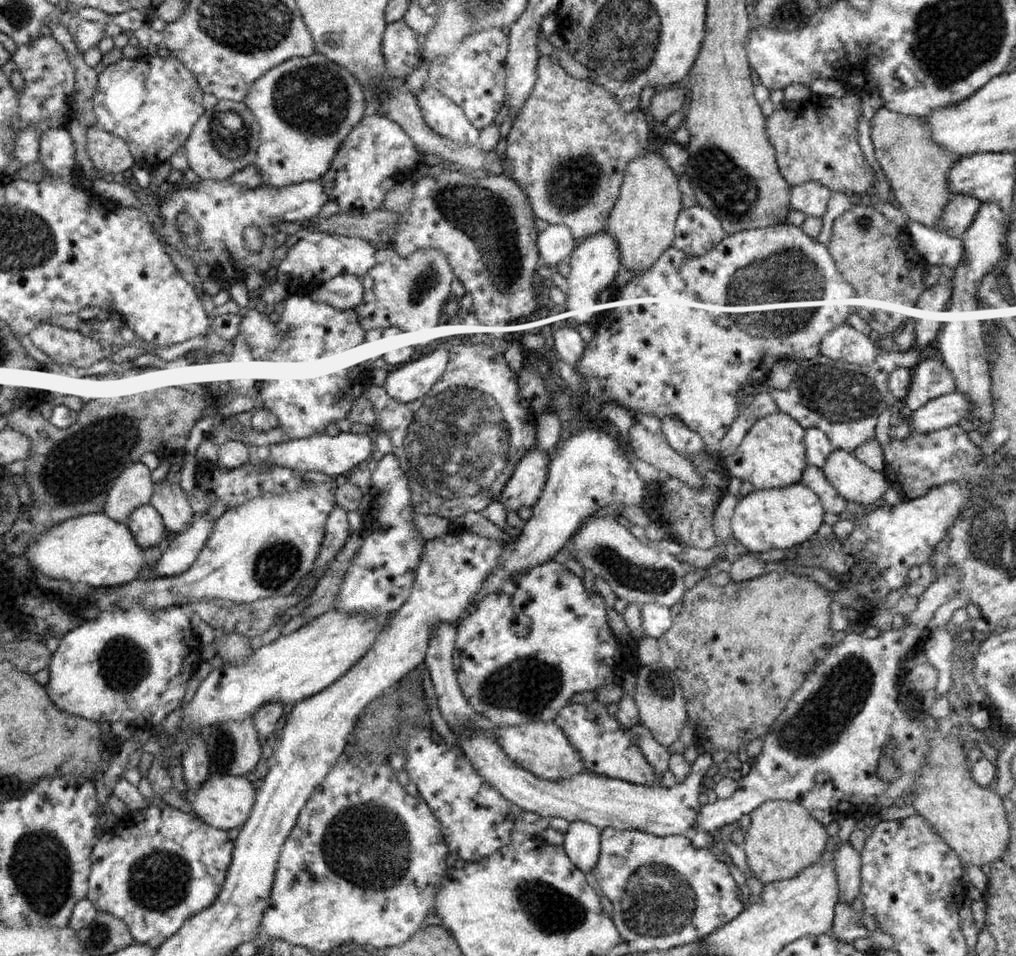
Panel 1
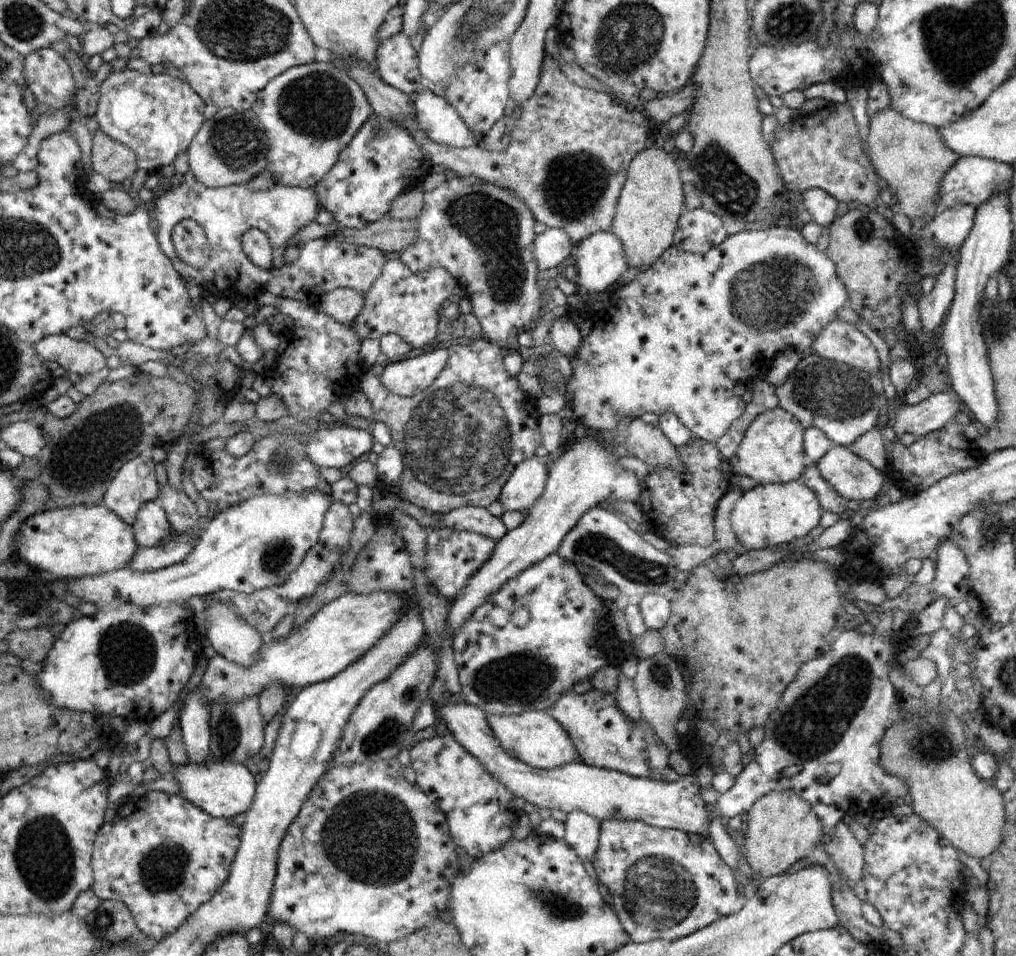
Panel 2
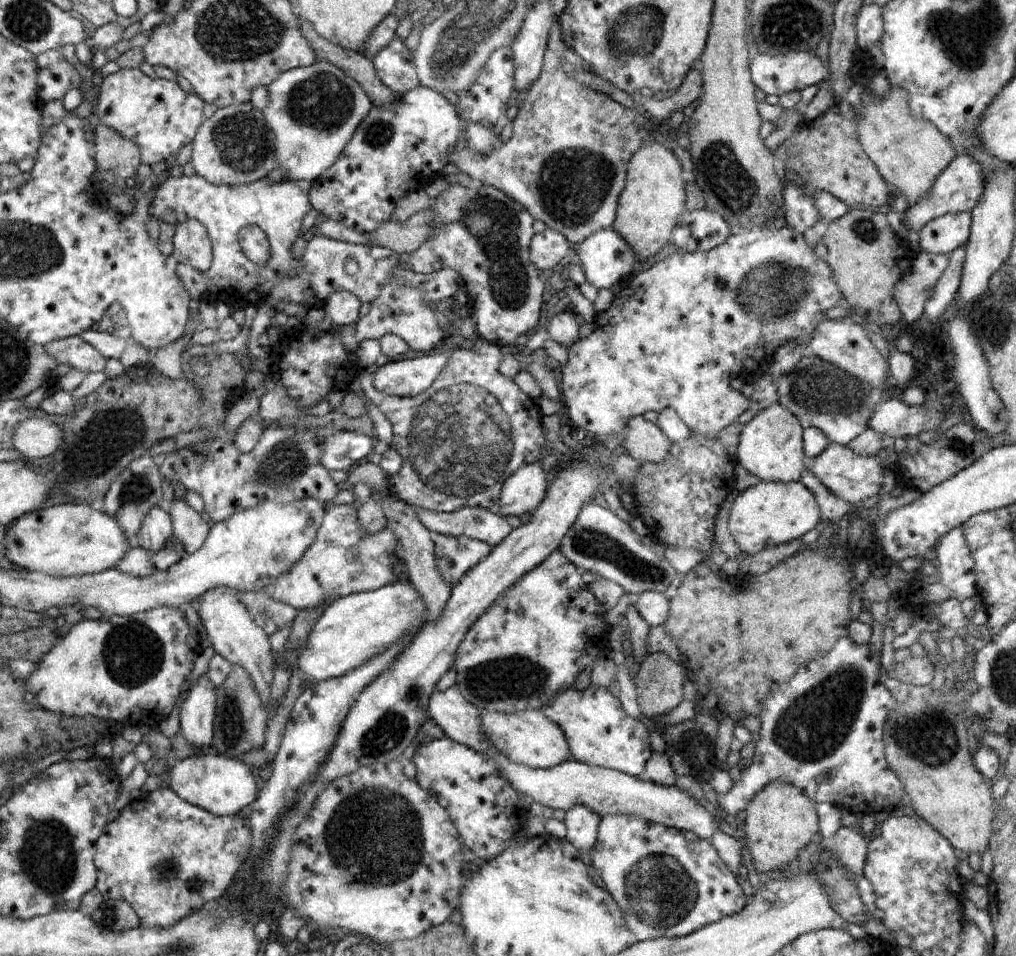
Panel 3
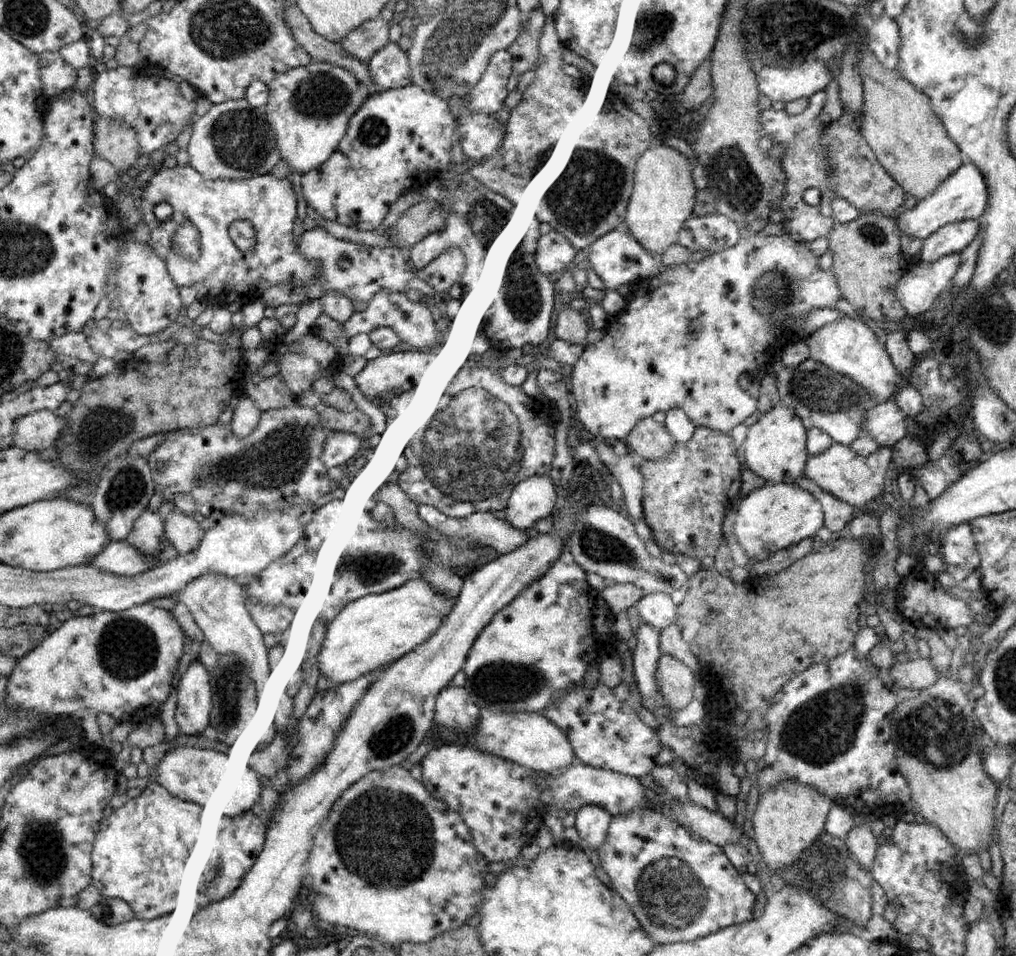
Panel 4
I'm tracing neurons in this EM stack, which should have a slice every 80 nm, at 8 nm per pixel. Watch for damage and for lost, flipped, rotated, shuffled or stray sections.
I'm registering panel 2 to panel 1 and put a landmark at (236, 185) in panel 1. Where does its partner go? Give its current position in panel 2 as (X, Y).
(237, 194)

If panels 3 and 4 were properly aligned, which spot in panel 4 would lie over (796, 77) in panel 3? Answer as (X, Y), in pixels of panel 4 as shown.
(805, 82)

